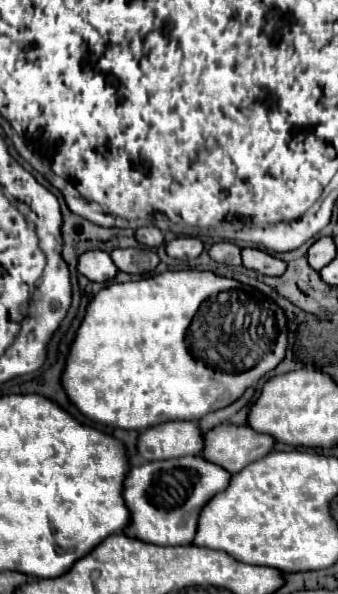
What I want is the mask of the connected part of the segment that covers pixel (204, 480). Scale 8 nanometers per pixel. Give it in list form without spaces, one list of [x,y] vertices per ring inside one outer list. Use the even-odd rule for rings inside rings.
[[[181,456],[161,462],[145,462],[129,470],[125,480],[125,504],[131,512],[131,526],[125,534],[153,544],[191,544],[201,508],[229,486],[231,474],[213,466],[203,456]]]

